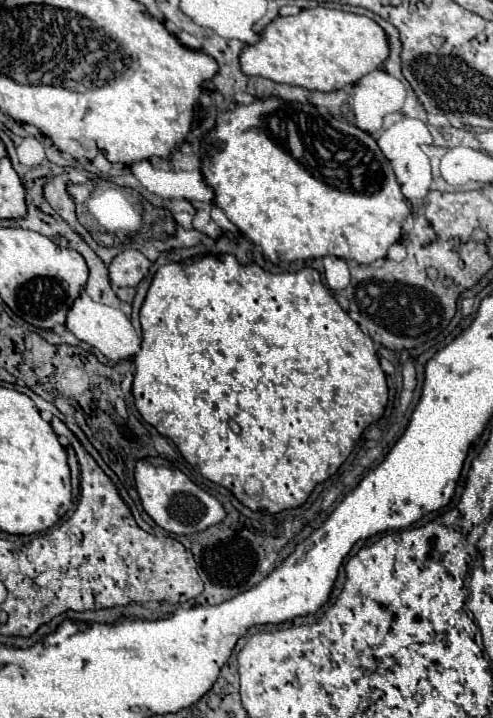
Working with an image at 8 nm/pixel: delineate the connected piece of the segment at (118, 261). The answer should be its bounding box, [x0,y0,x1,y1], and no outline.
[108,250,150,286]

